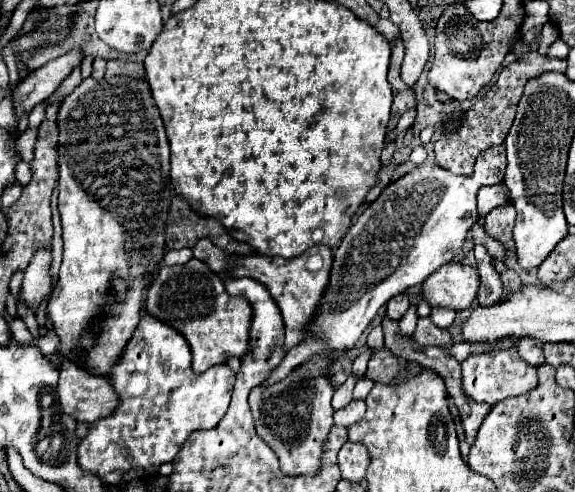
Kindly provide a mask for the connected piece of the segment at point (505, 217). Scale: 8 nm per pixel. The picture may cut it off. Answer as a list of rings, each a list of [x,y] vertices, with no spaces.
[[[504,204],[504,206],[496,206],[494,210],[490,210],[486,216],[486,224],[484,224],[488,236],[498,240],[510,252],[516,250],[512,234],[514,220],[516,220],[516,210],[512,208],[512,204]]]

